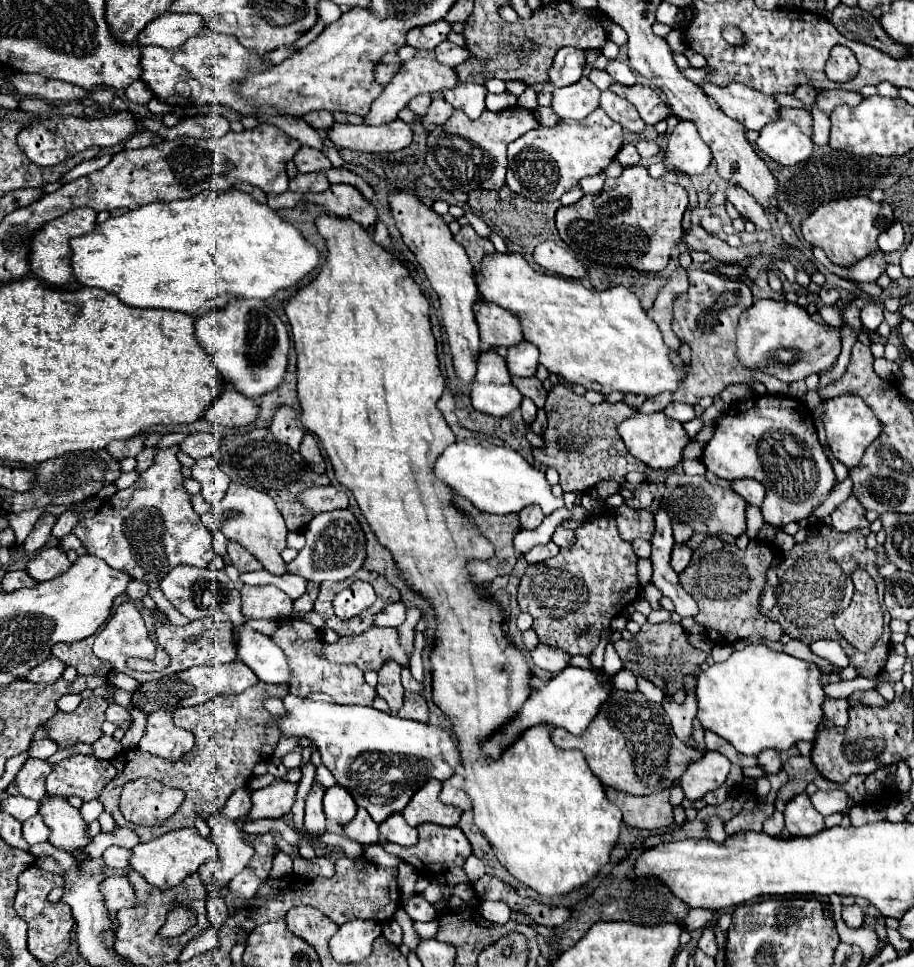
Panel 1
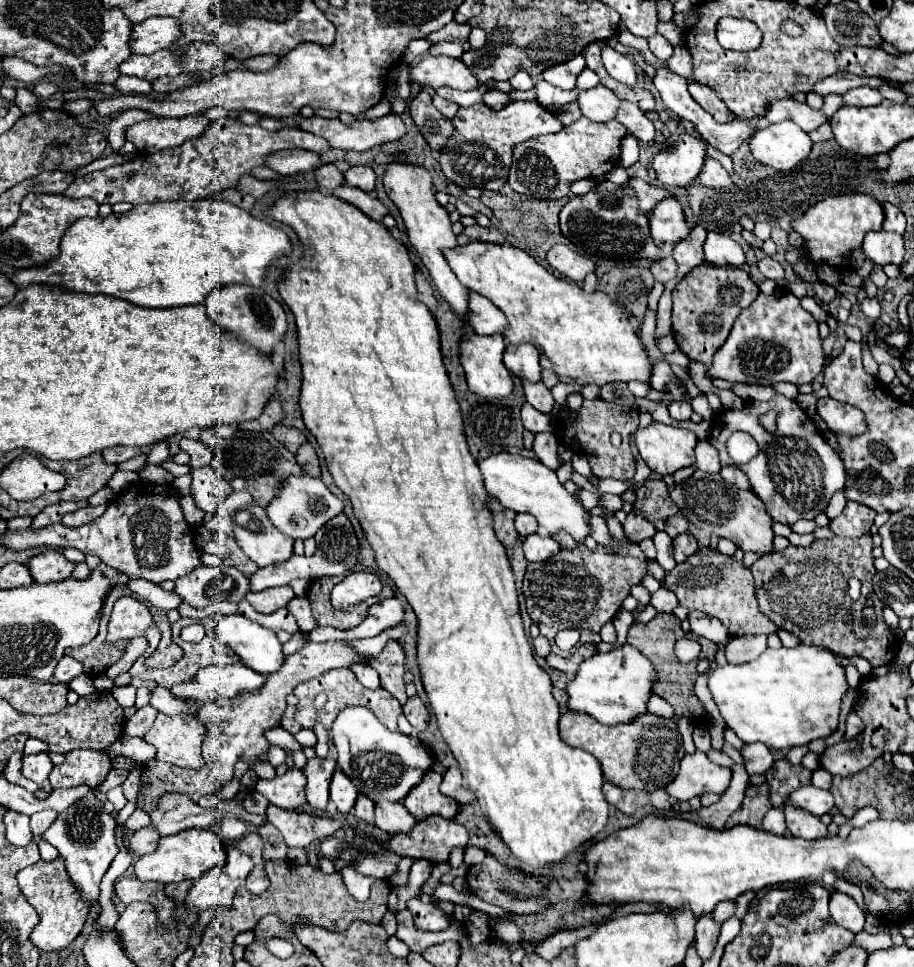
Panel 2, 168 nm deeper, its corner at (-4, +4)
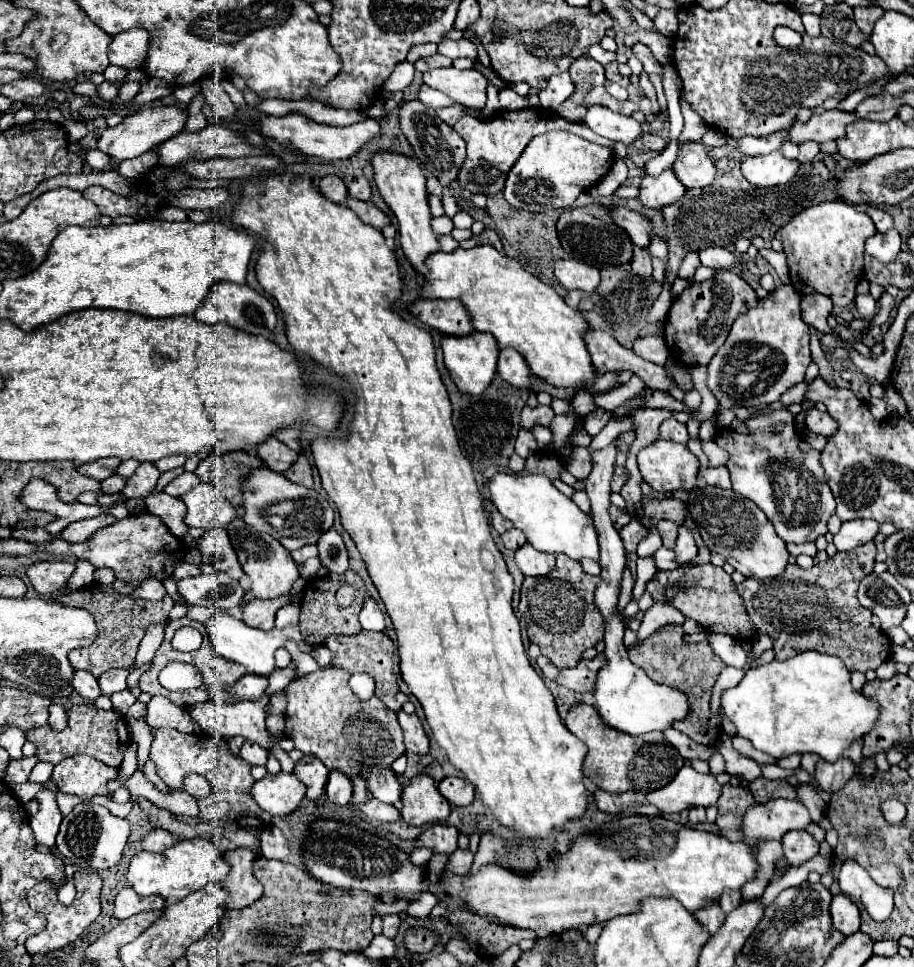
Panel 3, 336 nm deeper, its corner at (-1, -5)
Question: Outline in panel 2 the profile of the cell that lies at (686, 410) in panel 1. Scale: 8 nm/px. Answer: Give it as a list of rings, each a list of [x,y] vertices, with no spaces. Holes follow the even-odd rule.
[[[673,401],[673,403],[669,405],[669,415],[671,415],[671,419],[675,419],[675,421],[687,421],[687,419],[691,417],[691,413],[693,413],[691,405],[687,405],[687,403],[683,403],[683,401]]]

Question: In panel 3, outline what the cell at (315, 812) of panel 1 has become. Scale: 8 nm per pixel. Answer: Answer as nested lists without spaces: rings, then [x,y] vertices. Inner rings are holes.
[[[310,754],[304,756],[300,762],[296,762],[294,774],[306,784],[306,788],[308,788],[306,798],[308,800],[320,800],[322,798],[330,772],[318,758],[310,758]]]

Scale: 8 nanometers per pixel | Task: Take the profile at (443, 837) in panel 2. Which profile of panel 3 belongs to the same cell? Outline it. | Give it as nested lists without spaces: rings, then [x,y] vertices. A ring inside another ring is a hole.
[[[432,824],[414,840],[414,848],[430,848],[434,854],[454,854],[458,848],[458,830],[444,824]]]

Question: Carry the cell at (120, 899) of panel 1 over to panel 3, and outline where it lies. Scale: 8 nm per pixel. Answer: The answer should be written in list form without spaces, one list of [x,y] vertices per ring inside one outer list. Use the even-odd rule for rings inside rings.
[[[130,886],[120,890],[114,900],[114,916],[118,920],[130,918],[142,910],[152,910],[152,908],[164,908],[164,898],[162,896],[138,896]]]

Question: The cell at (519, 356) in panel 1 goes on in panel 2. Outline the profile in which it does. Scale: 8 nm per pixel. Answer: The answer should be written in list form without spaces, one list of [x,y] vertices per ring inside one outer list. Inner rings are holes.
[[[531,343],[523,345],[507,345],[503,355],[505,367],[527,381],[541,381],[541,365],[539,365],[539,351]]]

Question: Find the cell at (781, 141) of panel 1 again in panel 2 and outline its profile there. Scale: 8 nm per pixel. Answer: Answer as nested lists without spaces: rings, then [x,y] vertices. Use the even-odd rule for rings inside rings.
[[[793,121],[775,123],[757,131],[749,141],[751,155],[777,171],[789,171],[811,151],[811,139]]]

